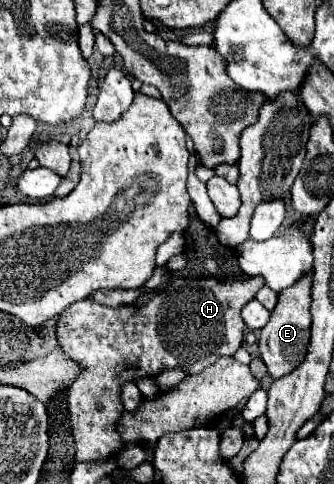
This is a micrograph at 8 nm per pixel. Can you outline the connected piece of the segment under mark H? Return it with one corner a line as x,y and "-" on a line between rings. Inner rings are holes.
177,278
165,284
143,306
109,308
89,300
75,302
63,310
57,340
63,352
81,366
79,378
71,384
67,404
71,412
71,432
75,438
75,460
95,462
115,458
123,448
117,422
123,414
121,384
155,376
165,368
179,368
197,374
221,356
233,356
243,342
245,324
241,308
255,298
265,278
215,280

